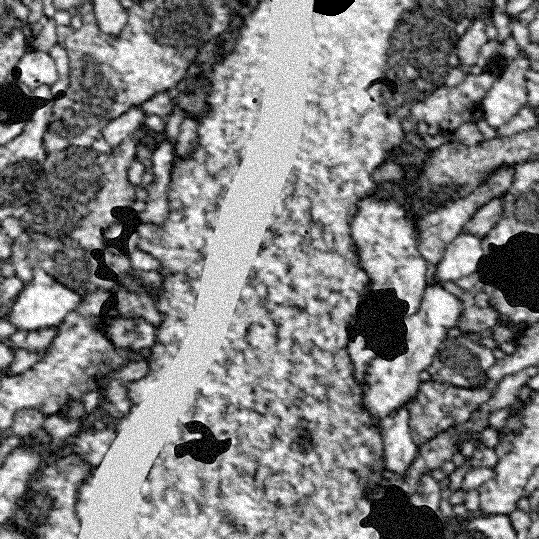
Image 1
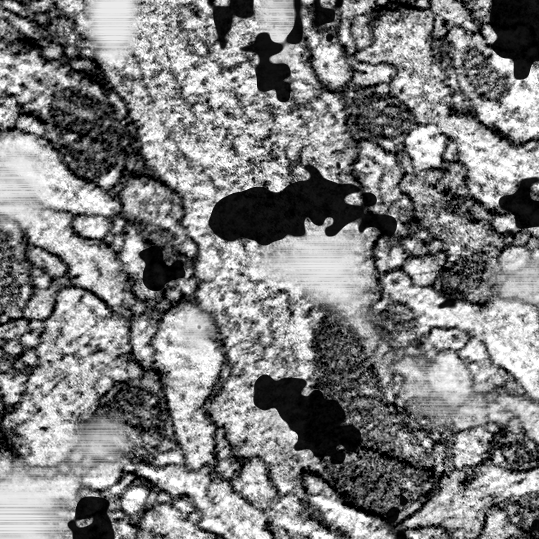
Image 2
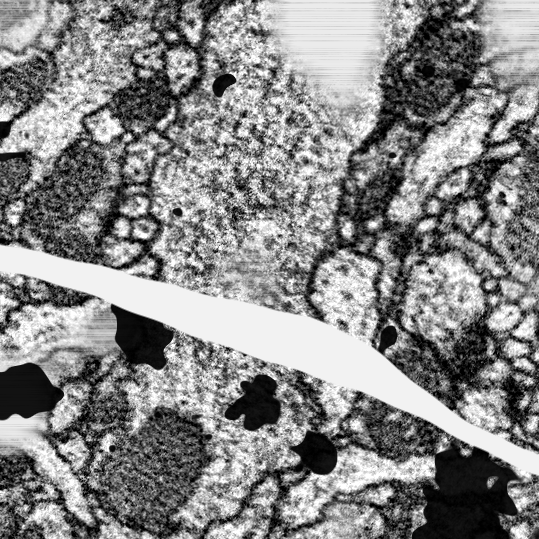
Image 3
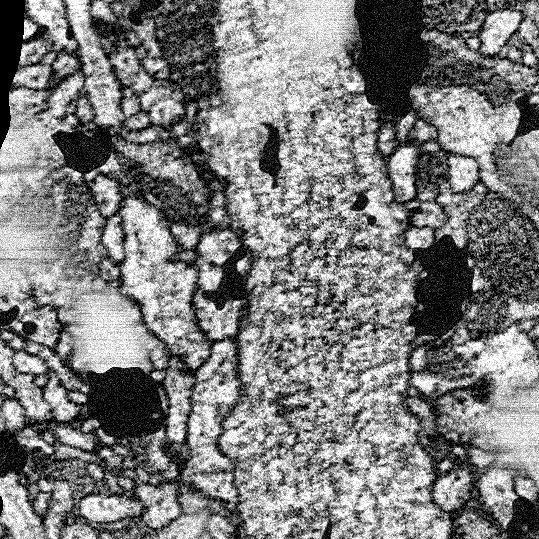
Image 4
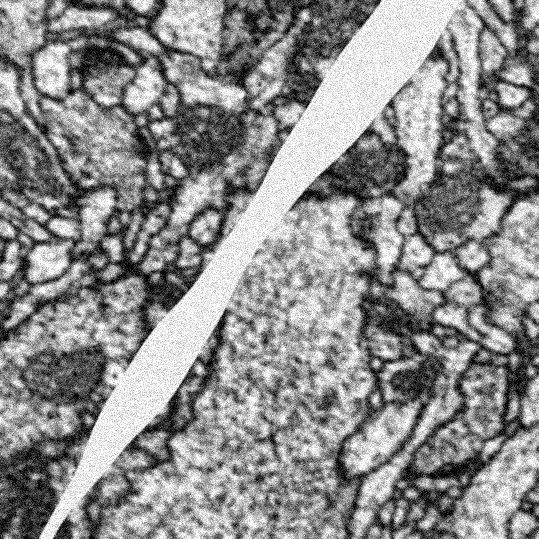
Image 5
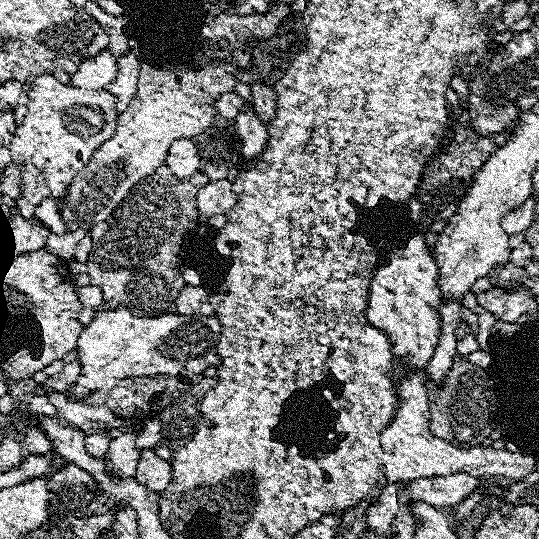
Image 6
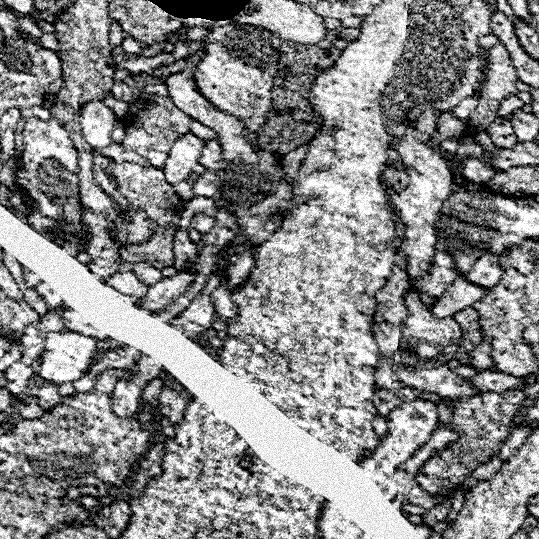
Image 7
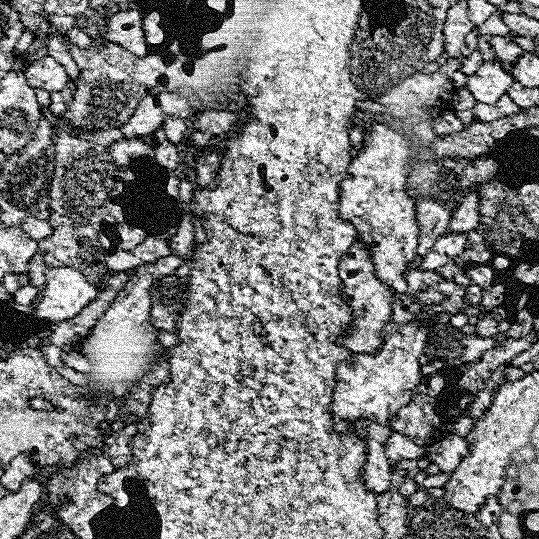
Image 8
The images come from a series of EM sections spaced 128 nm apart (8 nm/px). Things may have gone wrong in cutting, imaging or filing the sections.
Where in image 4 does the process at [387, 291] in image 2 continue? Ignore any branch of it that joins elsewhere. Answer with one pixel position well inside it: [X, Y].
[499, 367]

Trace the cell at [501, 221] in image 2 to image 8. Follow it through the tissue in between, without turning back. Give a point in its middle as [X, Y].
[38, 229]

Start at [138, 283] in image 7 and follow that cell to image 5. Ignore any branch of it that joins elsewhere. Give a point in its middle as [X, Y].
[67, 229]

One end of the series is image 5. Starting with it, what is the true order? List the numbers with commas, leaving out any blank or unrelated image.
5, 7, 8, 1, 4, 6, 3, 2

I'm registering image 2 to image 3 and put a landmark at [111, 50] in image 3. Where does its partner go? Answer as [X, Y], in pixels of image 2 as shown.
[404, 66]

